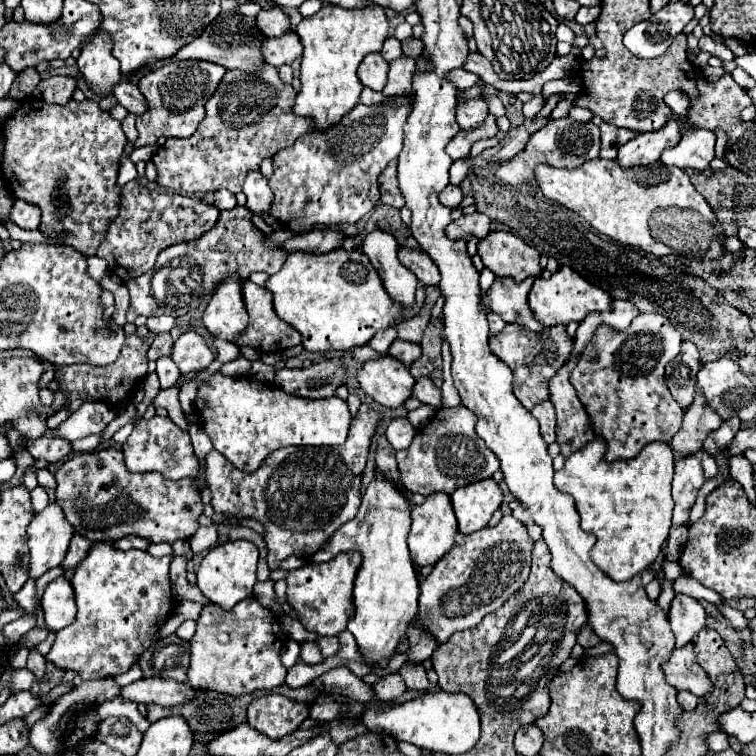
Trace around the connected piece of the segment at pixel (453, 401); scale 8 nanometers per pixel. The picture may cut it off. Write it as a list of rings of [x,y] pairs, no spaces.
[[[443,338],[443,344],[441,347],[441,354],[443,356],[443,383],[441,386],[441,408],[447,408],[447,406],[459,406],[461,404],[461,398],[453,386],[453,378],[451,375],[451,353],[448,342]]]

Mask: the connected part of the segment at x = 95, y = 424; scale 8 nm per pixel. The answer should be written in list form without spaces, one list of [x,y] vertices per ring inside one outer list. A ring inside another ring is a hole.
[[[85,402],[79,410],[75,410],[65,422],[57,426],[57,436],[65,440],[79,440],[89,434],[97,434],[105,430],[105,426],[115,418],[115,408],[103,402]]]

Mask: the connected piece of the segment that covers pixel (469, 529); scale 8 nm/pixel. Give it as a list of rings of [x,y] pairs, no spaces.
[[[493,478],[457,488],[451,494],[451,504],[459,522],[461,534],[473,534],[489,524],[493,512],[501,506],[501,490]]]

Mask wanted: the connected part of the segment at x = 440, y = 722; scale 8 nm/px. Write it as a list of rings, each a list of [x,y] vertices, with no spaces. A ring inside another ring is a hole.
[[[423,692],[405,704],[367,704],[363,724],[371,732],[387,732],[395,740],[411,742],[419,748],[445,754],[463,754],[479,740],[479,712],[473,700],[463,692]]]

